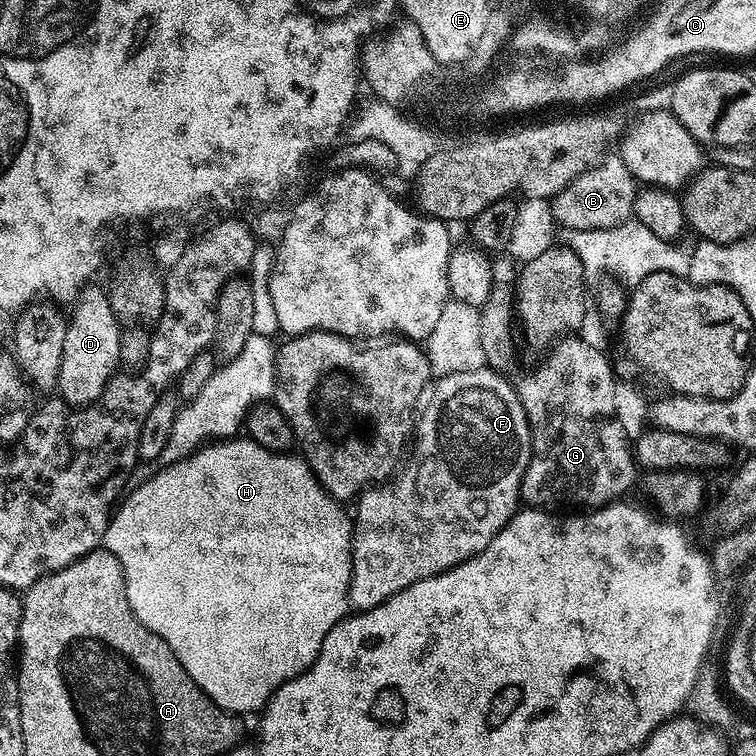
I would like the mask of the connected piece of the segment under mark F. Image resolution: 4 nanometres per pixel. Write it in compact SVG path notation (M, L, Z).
M485 366L478 370L469 370L465 373L454 373L449 376L439 377L423 405L422 411L418 416L418 423L414 428L414 446L411 449L412 465L399 473L400 480L393 479L391 482L385 482L379 487L372 486L359 497L360 505L354 512L354 527L352 529L352 578L350 580L350 590L348 591L348 603L353 609L369 612L371 608L377 608L380 604L385 604L389 598L414 586L414 582L422 582L431 576L437 576L443 572L450 571L451 568L457 568L458 565L477 556L480 552L490 546L490 542L512 521L513 516L518 511L516 503L520 500L520 487L524 484L524 475L528 472L528 464L533 463L532 459L532 427L528 425L528 415L520 401L520 395L517 394L515 387L511 383L504 381L499 376L499 371Z

